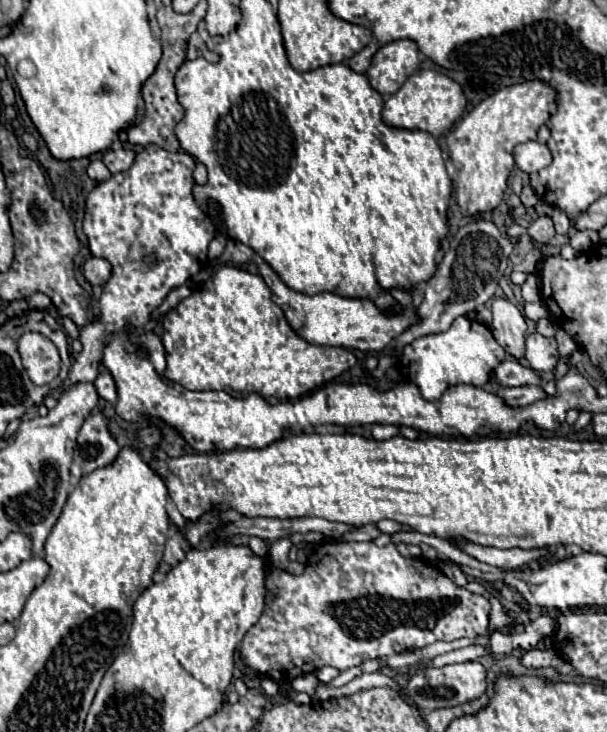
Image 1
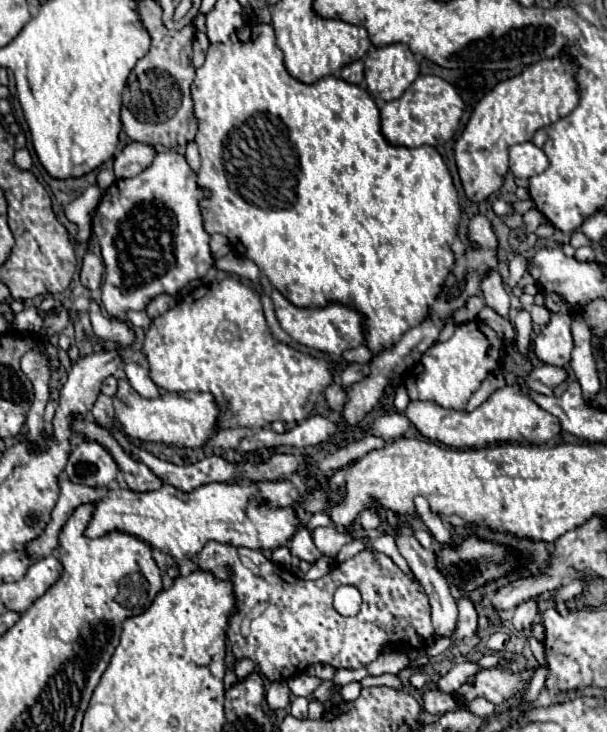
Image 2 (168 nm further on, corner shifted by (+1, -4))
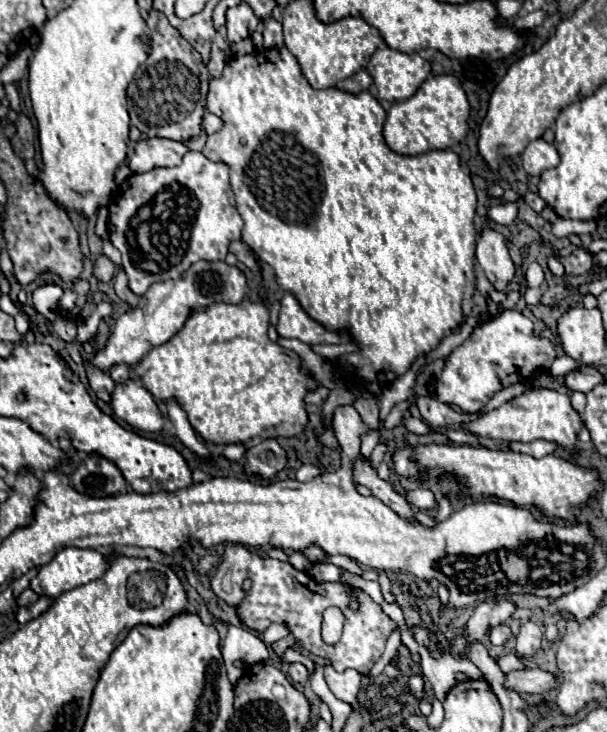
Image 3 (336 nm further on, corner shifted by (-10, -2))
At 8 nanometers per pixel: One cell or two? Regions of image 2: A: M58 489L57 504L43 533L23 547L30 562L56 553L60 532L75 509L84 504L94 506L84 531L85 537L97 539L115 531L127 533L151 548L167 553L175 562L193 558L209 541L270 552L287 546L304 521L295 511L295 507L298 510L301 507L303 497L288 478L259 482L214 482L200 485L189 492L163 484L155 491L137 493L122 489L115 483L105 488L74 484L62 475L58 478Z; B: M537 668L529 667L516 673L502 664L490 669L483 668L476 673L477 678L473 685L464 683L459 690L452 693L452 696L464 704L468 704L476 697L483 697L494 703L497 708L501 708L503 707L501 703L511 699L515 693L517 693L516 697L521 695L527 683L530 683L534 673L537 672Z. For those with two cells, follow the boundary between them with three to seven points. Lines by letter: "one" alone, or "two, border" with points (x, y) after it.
A: one
B: one

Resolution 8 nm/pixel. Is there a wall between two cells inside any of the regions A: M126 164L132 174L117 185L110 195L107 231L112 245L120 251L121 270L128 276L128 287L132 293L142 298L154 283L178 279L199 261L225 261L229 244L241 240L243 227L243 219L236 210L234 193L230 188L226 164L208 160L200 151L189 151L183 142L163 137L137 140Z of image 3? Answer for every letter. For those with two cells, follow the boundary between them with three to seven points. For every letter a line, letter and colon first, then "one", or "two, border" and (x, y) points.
A: two, border (188, 151), (183, 155), (180, 162), (174, 166), (157, 167), (144, 172), (132, 173)

